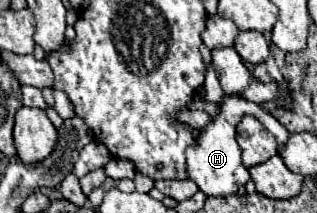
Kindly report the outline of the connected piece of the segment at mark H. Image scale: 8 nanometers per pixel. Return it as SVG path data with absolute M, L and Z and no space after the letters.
M225 96L221 102L221 110L215 118L211 118L209 126L201 130L197 144L187 148L187 172L189 178L199 186L201 192L207 196L233 196L241 186L247 184L249 180L249 170L241 162L241 148L235 140L235 128L245 114L255 114L257 118L265 120L265 114L257 104L249 104L247 100L241 100L239 96Z

